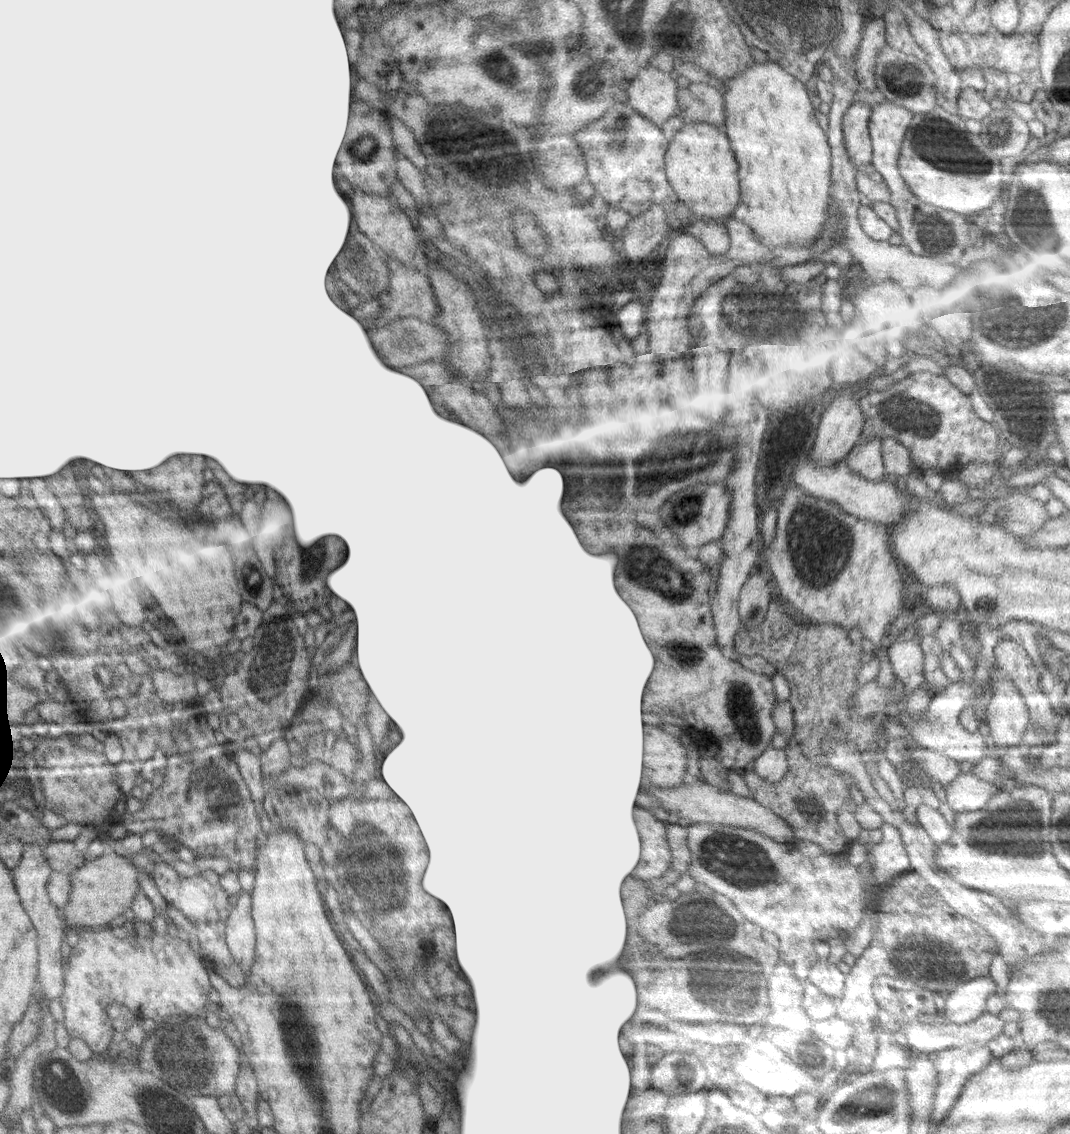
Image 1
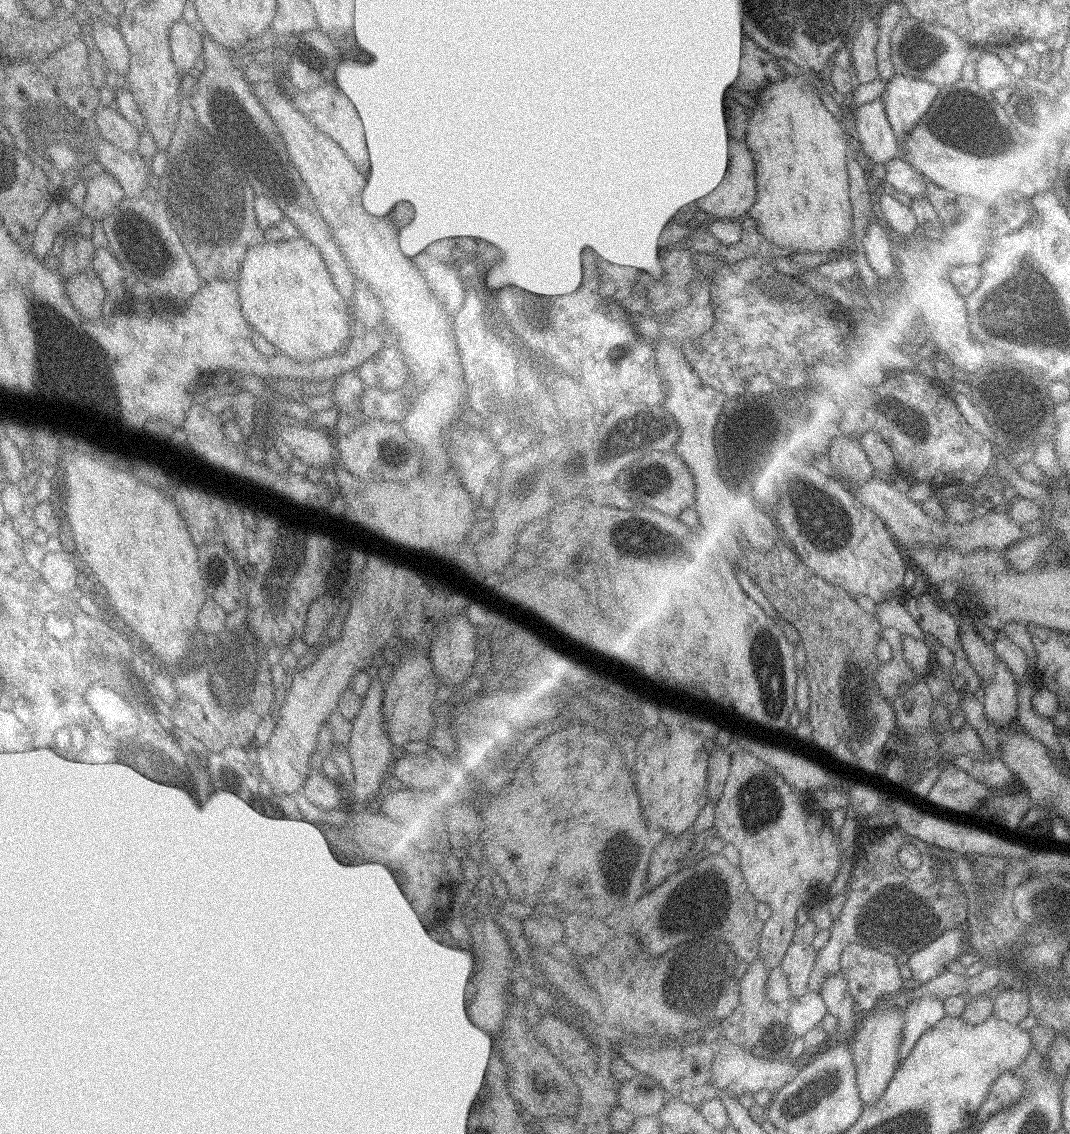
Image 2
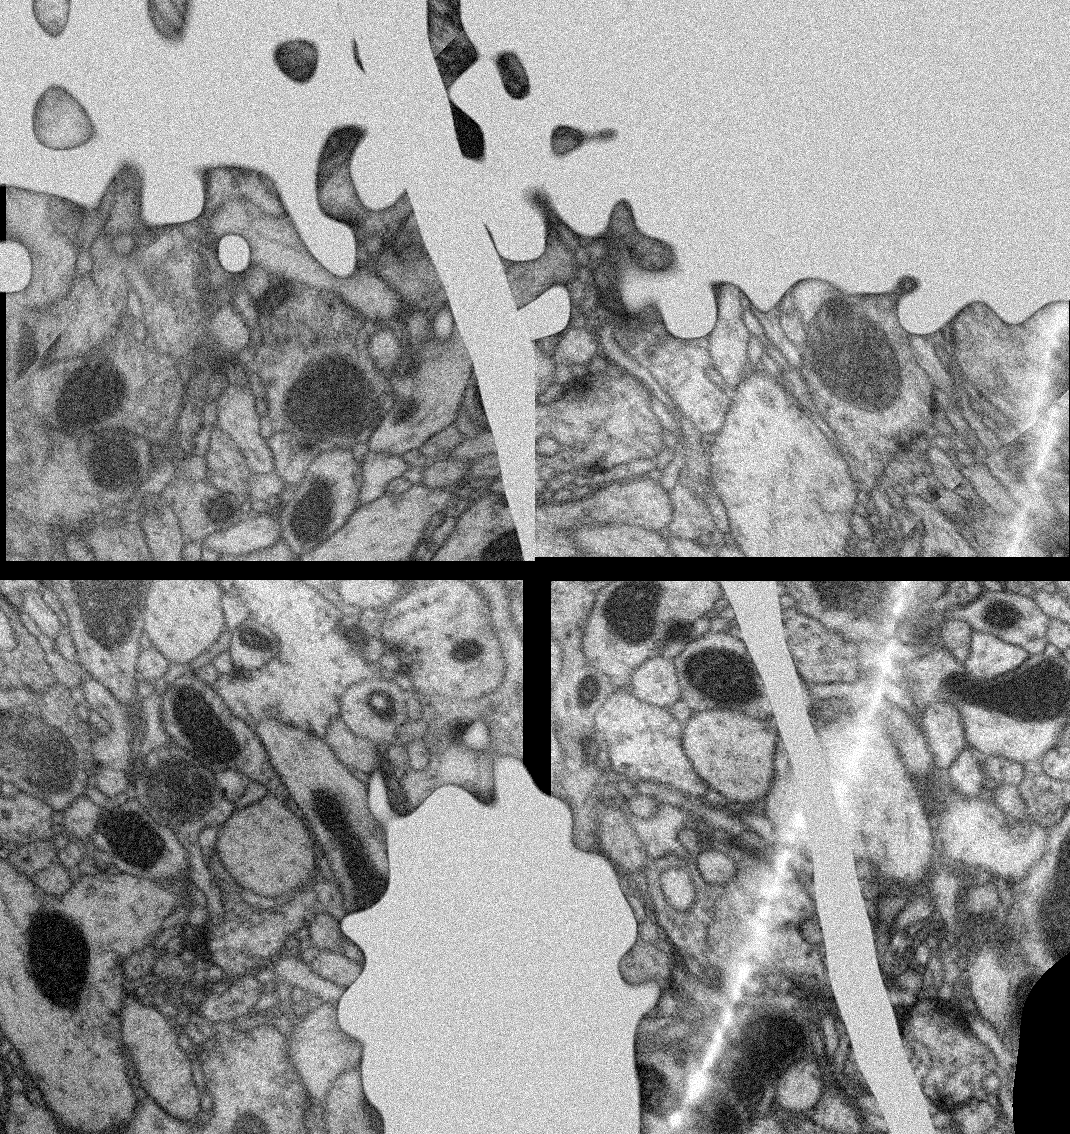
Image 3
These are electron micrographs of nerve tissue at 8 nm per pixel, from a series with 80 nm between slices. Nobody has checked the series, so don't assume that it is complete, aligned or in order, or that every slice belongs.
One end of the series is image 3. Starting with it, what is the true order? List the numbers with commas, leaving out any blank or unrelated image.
3, 2, 1

